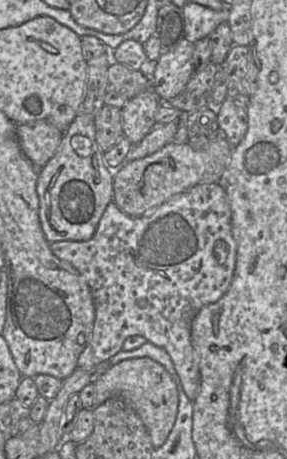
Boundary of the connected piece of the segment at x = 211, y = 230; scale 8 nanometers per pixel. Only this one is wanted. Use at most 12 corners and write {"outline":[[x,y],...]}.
{"outline":[[223,186],[53,242],[94,301],[88,369],[141,335],[187,397],[236,266]]}

